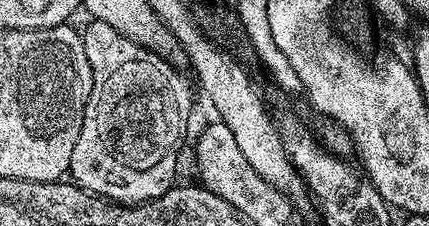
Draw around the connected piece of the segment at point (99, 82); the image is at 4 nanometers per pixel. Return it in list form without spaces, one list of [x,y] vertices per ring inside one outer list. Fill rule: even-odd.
[[[93,20],[87,24],[82,36],[86,59],[90,59],[92,90],[82,119],[82,131],[78,131],[78,143],[74,143],[74,155],[70,155],[68,173],[71,180],[86,191],[122,201],[125,205],[149,201],[171,189],[177,180],[180,148],[188,129],[188,116],[192,113],[192,85],[171,61],[126,39],[114,31],[114,27]]]

